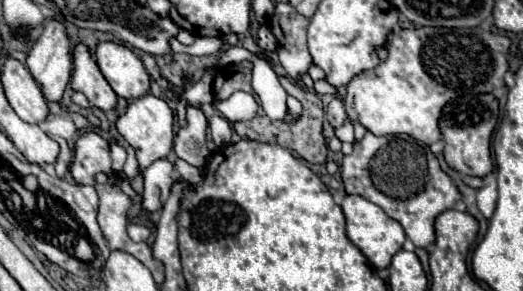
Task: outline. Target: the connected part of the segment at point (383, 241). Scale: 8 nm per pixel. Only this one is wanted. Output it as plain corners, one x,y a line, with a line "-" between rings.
347,195
343,205
341,205
345,217
347,217
347,237
351,239
351,243
355,247
359,247
359,251
367,257
367,261
375,267
375,269
387,269
391,265
393,255
403,249
405,243
405,231
403,227
385,215
385,211
381,207
377,207
375,203
359,197
359,195

